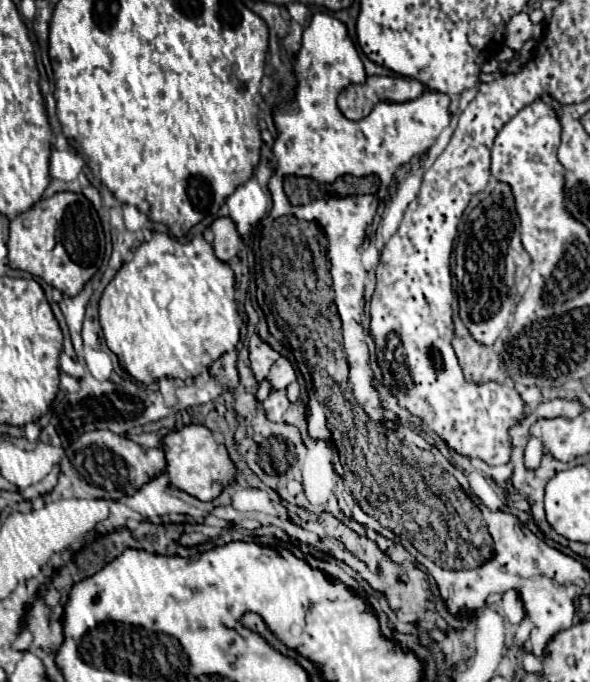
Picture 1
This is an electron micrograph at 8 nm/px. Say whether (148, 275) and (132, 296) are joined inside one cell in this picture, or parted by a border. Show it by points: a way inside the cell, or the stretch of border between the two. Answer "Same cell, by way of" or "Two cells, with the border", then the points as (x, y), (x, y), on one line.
Same cell, by way of (151, 283), (134, 291)

